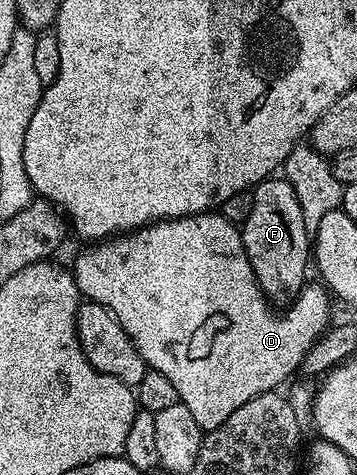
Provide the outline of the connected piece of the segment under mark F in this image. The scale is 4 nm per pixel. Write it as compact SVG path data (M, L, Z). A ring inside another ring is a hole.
M284 177L264 179L252 188L251 194L251 214L239 227L247 261L251 261L251 269L266 299L274 305L288 305L307 285L305 274L311 271L311 236L304 228L295 190Z

